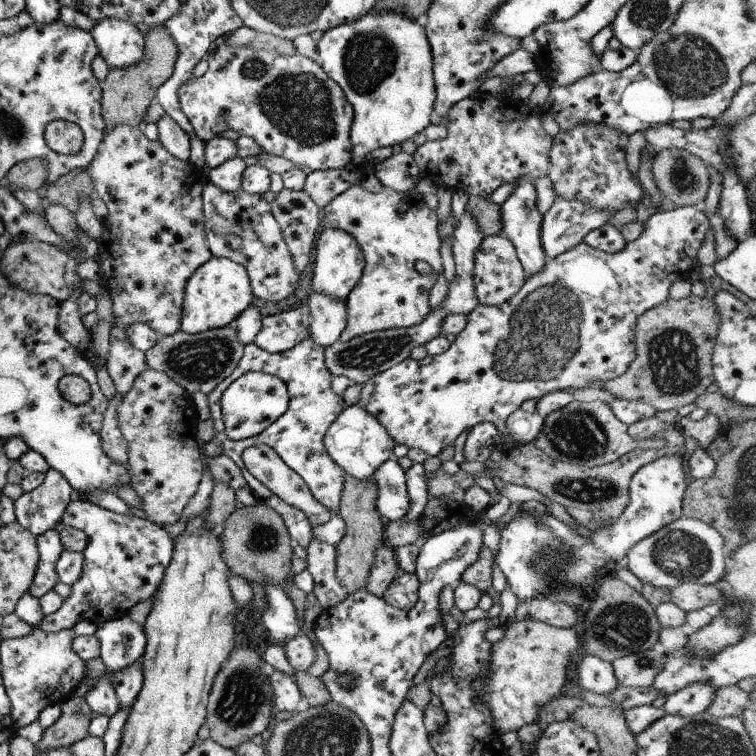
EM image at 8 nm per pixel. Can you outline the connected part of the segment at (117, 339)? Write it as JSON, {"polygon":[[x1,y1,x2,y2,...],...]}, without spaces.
{"polygon":[[128,124,105,126,103,133,102,143,87,169,94,184,94,196,103,199,109,211,99,236,99,254,104,254,102,259,99,256,99,284,107,290,112,300,110,357,104,367,116,391,126,395,136,378,149,367,146,354,132,347,122,335,124,330,134,322,148,324,160,335,172,335,181,330,186,284,196,268,213,256,207,245,209,238,204,232,202,210,202,194,208,180,202,168,175,158,159,141,148,140,139,127]]}

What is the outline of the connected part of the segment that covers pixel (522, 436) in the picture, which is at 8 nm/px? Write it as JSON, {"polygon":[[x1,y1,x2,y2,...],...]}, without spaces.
{"polygon":[[516,410,505,421,506,430,517,445,533,443,538,434,542,432,545,418,534,413,524,412,524,410]]}

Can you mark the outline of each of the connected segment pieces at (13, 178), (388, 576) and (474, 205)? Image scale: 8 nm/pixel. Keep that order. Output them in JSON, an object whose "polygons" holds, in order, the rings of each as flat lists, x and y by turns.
{"polygons":[[[44,160,22,161,12,167,2,183,11,190,37,191,46,183,48,168]],[[382,546,375,553,374,564,370,568,370,575,366,582,365,590,382,598,388,586,401,573,396,560,394,549]],[[470,195,466,209,478,222,478,228,480,228,484,237,502,234,502,210,500,205,490,202,488,197,482,198]]]}

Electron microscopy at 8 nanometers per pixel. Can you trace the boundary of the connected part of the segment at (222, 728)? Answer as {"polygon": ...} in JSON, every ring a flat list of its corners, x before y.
{"polygon":[[252,648,233,650,210,690,205,723,214,742,235,750,268,728,275,713,274,692,270,684,271,671,272,668]]}

